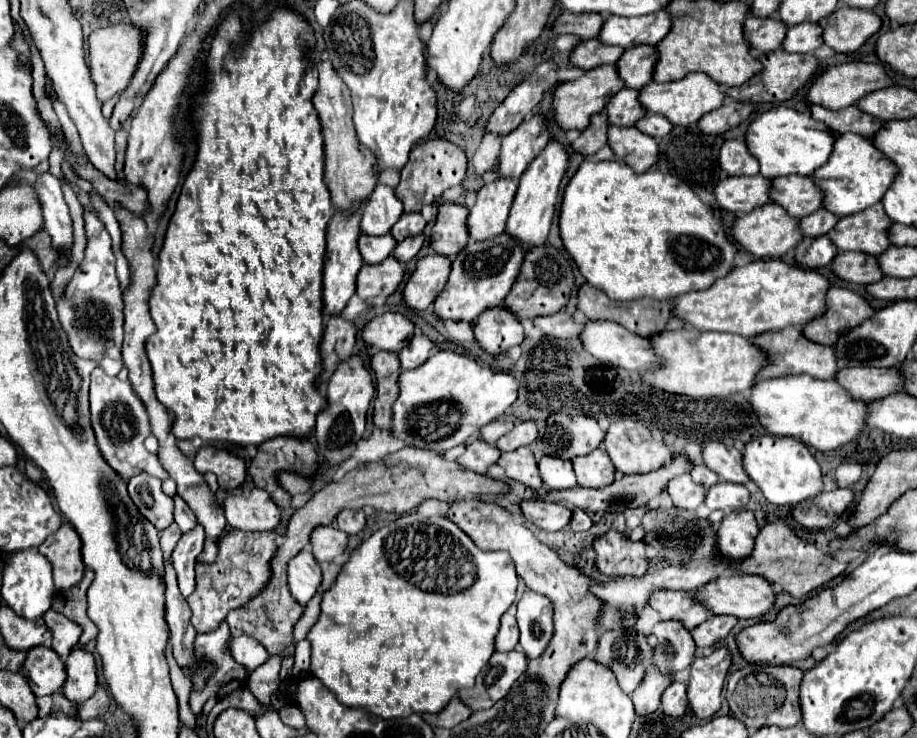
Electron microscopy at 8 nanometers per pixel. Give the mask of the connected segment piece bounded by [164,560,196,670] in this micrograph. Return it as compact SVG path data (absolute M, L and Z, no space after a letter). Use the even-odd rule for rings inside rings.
M166 560L166 622L170 628L170 644L174 646L174 658L182 670L190 666L190 654L194 650L196 630L190 624L190 608L176 584L176 572L172 562Z

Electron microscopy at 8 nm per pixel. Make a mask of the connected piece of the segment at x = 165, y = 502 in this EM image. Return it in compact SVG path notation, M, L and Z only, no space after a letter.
M136 474L128 482L128 494L138 510L156 526L164 530L172 520L172 498L162 492L162 482L150 474Z

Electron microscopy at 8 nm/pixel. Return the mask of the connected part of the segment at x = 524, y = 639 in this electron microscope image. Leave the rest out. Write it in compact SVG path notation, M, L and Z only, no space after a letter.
M526 590L518 600L516 620L520 626L520 650L532 660L546 650L554 636L554 606L542 594Z

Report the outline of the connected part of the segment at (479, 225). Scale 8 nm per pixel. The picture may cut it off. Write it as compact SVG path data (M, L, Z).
M500 178L484 184L478 190L476 204L470 208L466 218L468 236L474 242L484 242L504 232L510 204L514 200L518 182L510 178Z

